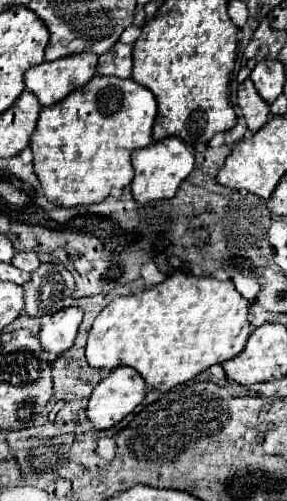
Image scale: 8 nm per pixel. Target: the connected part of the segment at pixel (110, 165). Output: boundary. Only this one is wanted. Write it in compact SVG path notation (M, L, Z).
M94 76L86 86L70 92L62 102L42 108L36 130L30 136L30 148L34 154L34 172L40 180L44 196L56 206L72 208L102 202L114 190L128 186L134 176L130 154L134 148L146 148L152 144L154 116L154 94L150 94L148 88L136 84L132 78L122 80L114 76Z

